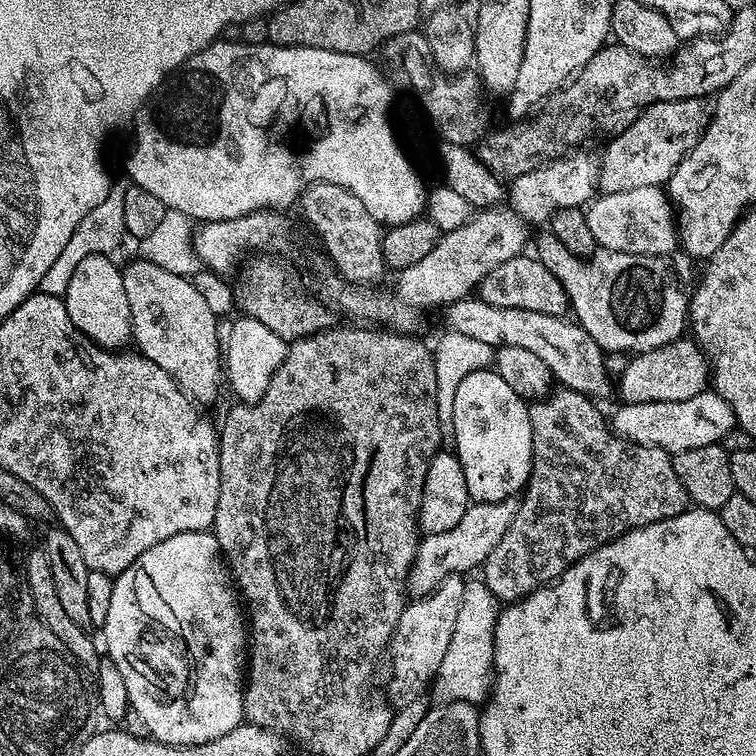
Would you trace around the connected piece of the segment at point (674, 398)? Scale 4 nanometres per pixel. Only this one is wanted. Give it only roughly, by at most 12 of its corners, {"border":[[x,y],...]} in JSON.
{"border":[[695,339],[638,352],[618,380],[625,404],[686,402],[710,384]]}

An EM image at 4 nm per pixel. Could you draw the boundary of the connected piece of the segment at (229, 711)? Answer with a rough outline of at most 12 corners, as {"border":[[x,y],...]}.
{"border":[[211,531],[112,581],[102,625],[162,744],[244,720],[246,612]]}

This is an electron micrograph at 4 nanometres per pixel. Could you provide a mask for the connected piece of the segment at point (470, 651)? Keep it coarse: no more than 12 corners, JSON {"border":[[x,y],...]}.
{"border":[[465,579],[454,634],[430,685],[441,704],[492,691],[498,601]]}

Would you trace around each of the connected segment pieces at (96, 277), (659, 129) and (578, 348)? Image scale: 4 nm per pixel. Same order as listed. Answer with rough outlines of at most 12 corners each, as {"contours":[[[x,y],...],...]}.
{"contours":[[[108,254],[82,258],[62,299],[83,336],[132,340],[124,273]],[[652,103],[611,137],[603,193],[665,185],[711,107]],[[465,298],[451,331],[538,354],[565,388],[613,395],[604,349],[571,319]]]}

